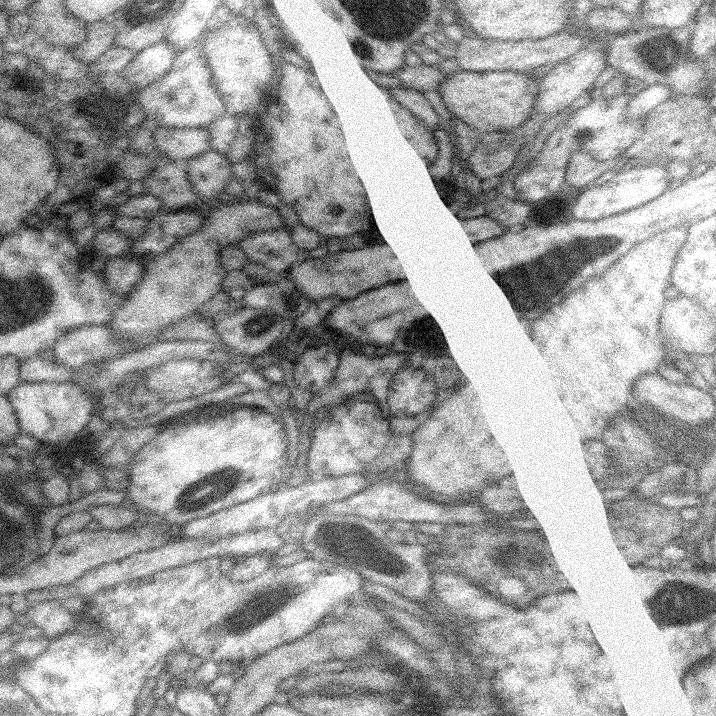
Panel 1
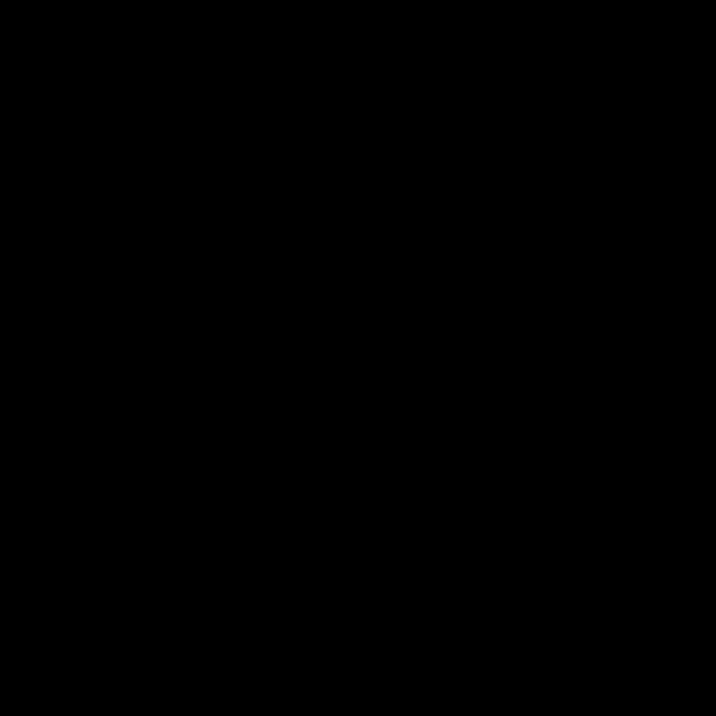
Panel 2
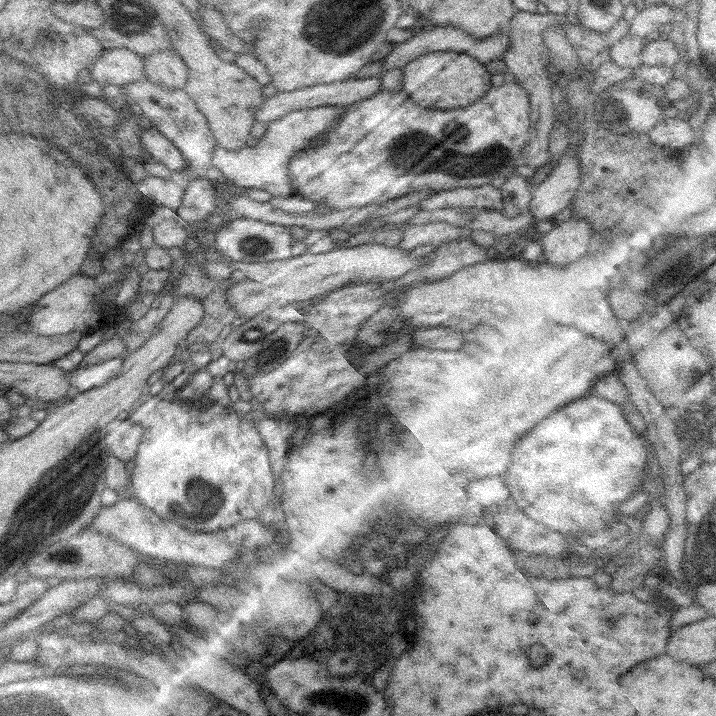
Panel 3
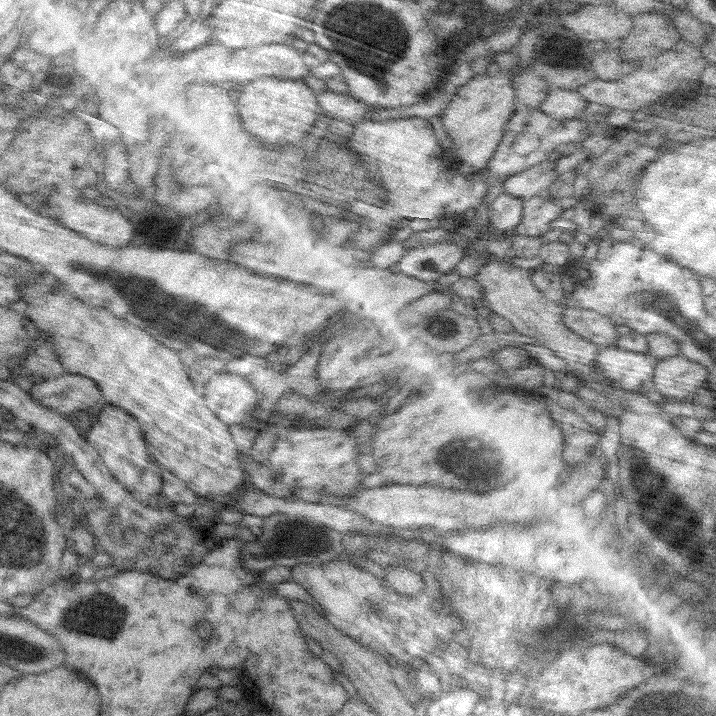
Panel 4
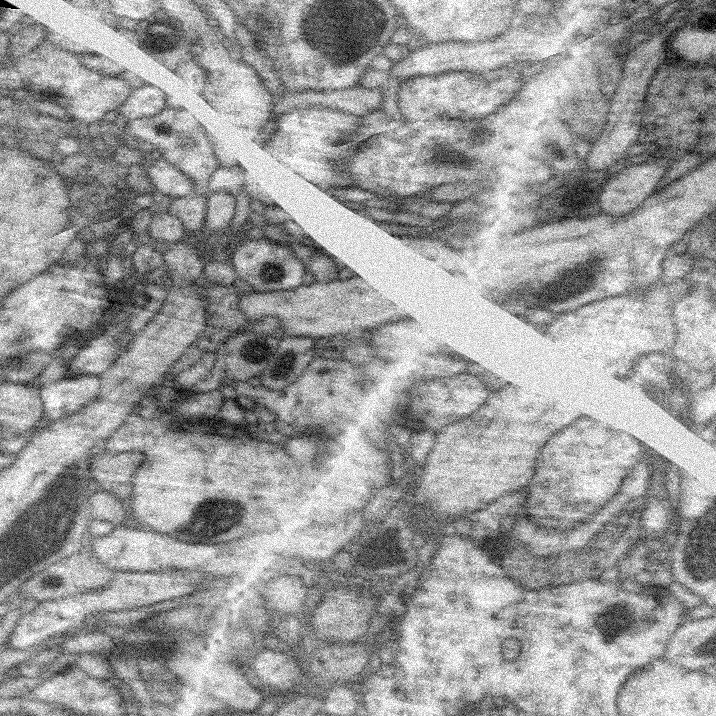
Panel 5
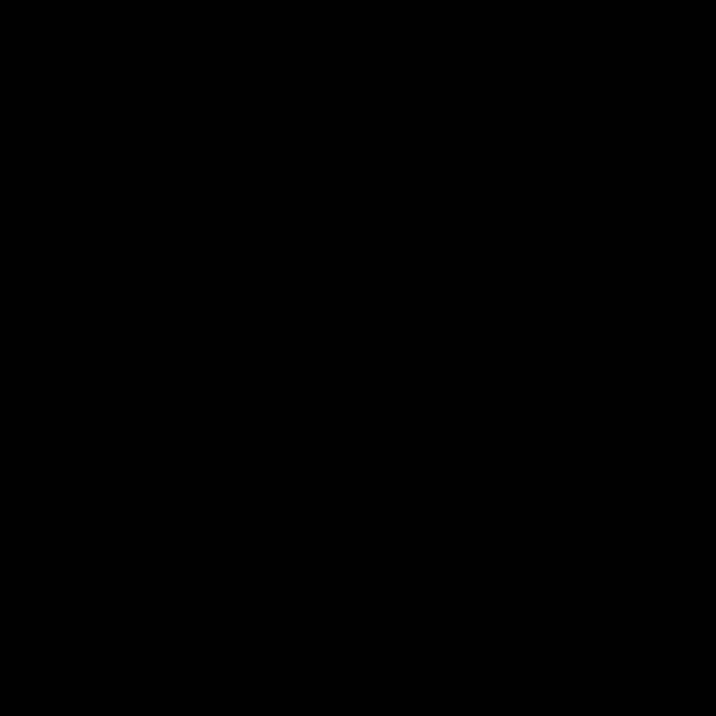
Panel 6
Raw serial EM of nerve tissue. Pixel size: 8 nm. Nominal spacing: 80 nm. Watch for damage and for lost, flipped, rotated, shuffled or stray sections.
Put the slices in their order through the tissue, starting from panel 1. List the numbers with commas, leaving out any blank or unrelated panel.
1, 4, 5, 3

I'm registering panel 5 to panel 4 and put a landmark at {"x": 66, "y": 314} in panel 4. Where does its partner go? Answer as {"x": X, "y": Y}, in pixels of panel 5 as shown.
{"x": 673, "y": 282}

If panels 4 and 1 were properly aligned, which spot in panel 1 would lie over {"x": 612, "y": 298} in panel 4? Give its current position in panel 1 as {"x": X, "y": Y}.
{"x": 41, "y": 308}

